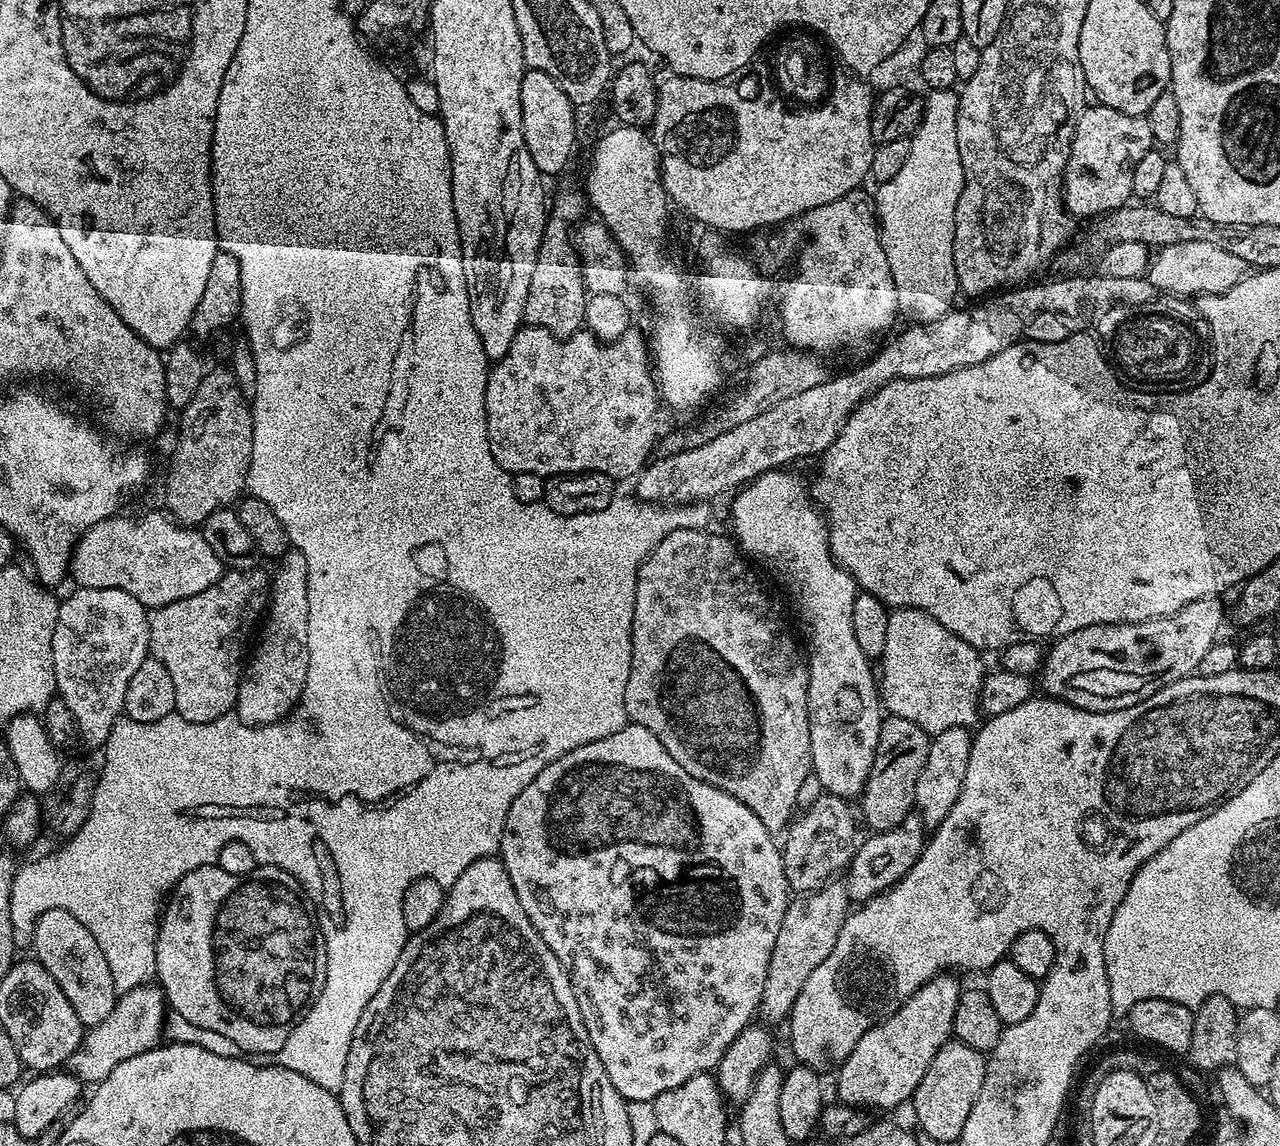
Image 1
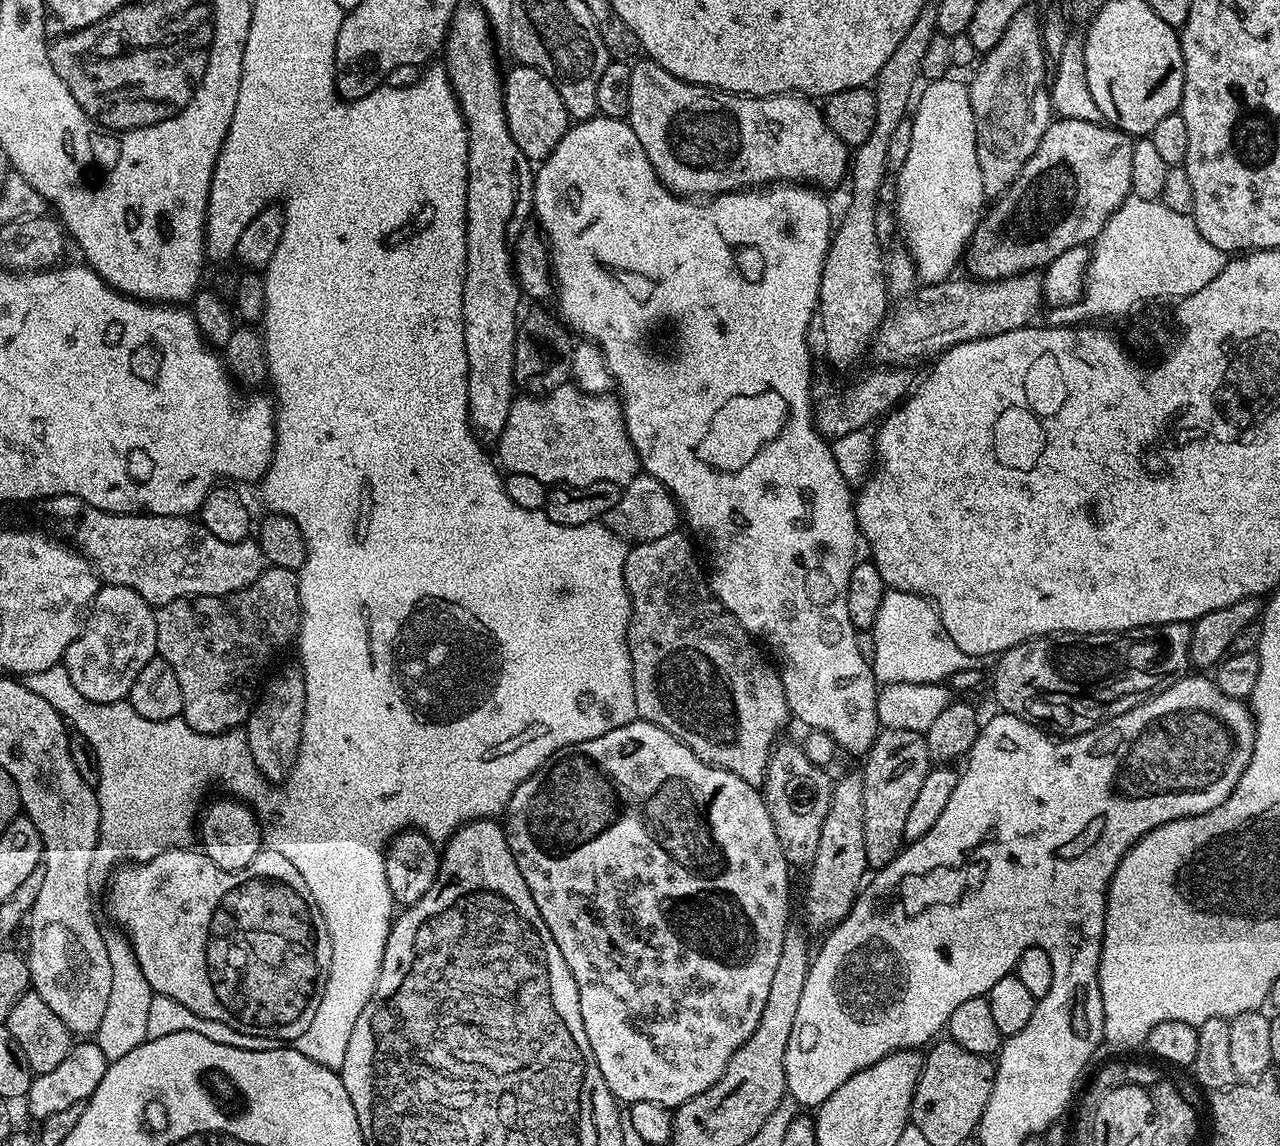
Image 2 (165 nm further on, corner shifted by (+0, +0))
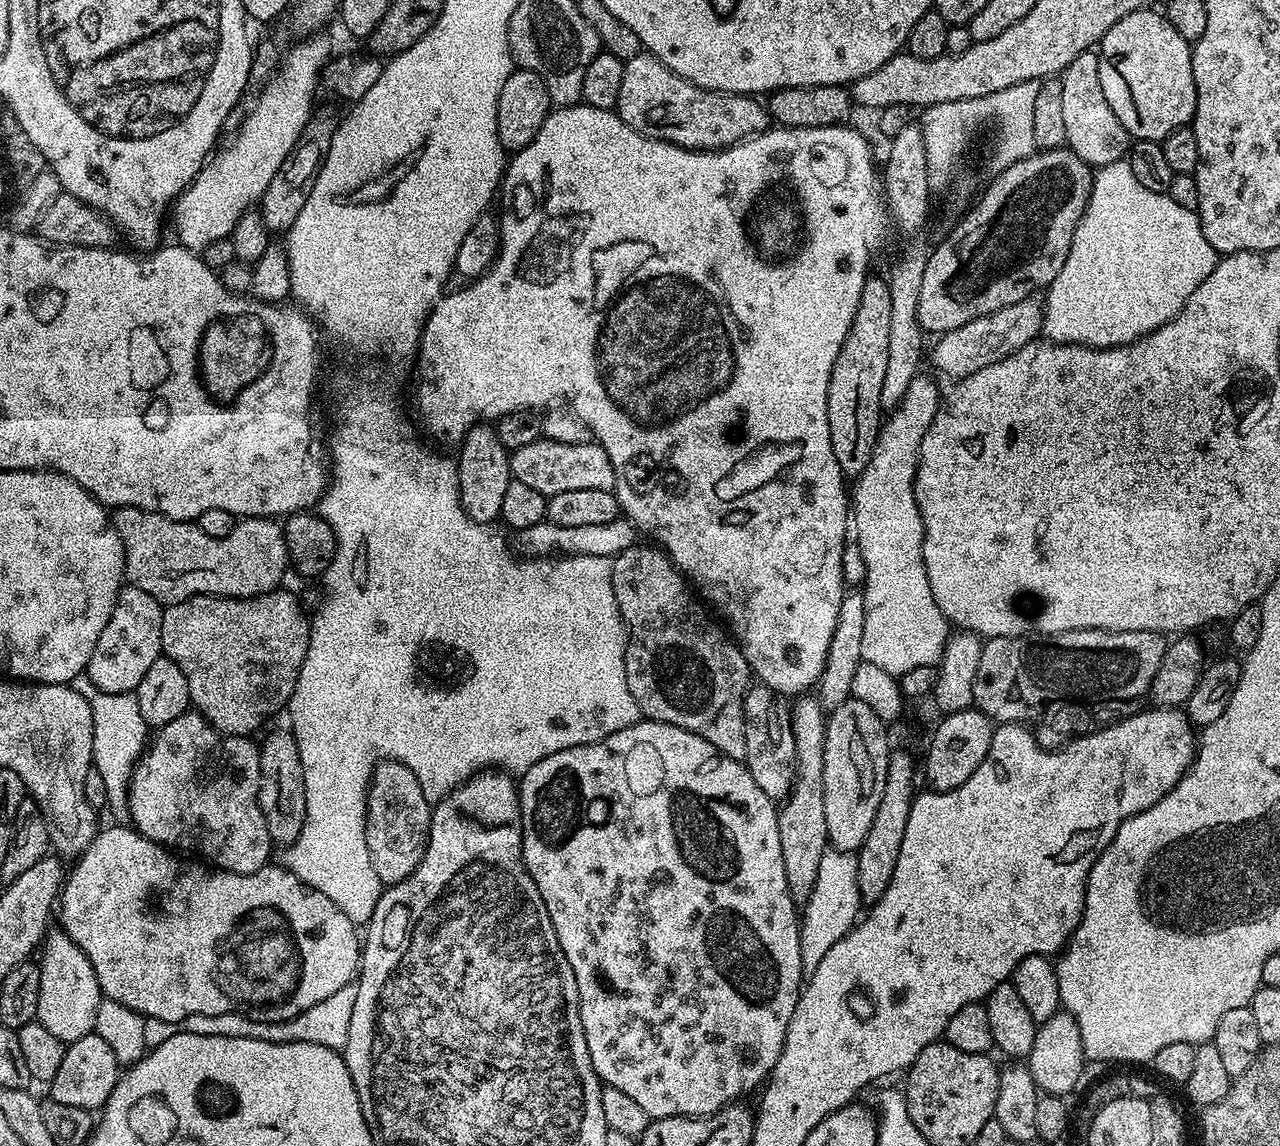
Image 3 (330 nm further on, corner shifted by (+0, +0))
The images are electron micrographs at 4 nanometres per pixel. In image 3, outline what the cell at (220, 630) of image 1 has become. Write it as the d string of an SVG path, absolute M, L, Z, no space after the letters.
M277 590L267 592L261 596L243 596L234 598L233 596L191 596L189 600L183 600L177 604L169 604L164 608L162 614L162 652L168 659L182 670L182 675L186 678L186 686L190 686L191 707L210 722L210 726L215 728L224 736L247 736L251 737L252 732L256 732L276 711L283 709L288 700L294 694L294 686L298 682L298 674L302 670L302 662L306 658L306 650L310 642L309 613L304 613L304 608L300 605L300 600L292 592Z

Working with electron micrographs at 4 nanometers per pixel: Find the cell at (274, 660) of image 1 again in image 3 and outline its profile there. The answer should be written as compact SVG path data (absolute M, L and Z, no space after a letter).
M272 732L265 738L260 750L260 809L266 818L266 830L273 845L287 846L302 834L306 822L306 782L302 770L302 758L295 735L288 732Z

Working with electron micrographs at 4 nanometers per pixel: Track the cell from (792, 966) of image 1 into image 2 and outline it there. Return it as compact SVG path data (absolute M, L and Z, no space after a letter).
M859 771L852 772L849 776L844 776L841 780L837 779L832 785L832 801L830 810L826 810L826 822L822 826L822 838L818 838L818 854L812 860L808 872L808 890L804 894L804 920L803 923L809 929L824 928L831 930L836 927L840 921L850 914L857 896L862 891L862 885L865 883L866 875L869 871L866 862L866 838L862 830L864 821L864 778Z

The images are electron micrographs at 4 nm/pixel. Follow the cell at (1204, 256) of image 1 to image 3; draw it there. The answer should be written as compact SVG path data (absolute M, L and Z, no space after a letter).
M1127 159L1114 161L1110 165L1101 167L1093 175L1092 193L1086 210L1074 230L1074 242L1070 242L1070 254L1066 254L1066 266L1062 266L1062 270L1058 270L1058 278L1054 278L1054 282L1046 289L1048 297L1045 295L1042 300L1044 305L1043 335L1053 344L1085 344L1088 348L1117 348L1123 344L1140 340L1146 334L1158 330L1166 322L1170 322L1180 313L1182 306L1186 306L1190 294L1194 294L1194 290L1198 290L1198 286L1202 286L1202 282L1206 282L1206 278L1210 278L1217 259L1218 254L1214 250L1214 246L1210 246L1210 242L1206 242L1206 234L1202 234L1200 217L1195 212L1186 210L1186 206L1178 206L1178 202L1174 202L1174 198L1170 198L1167 192L1146 190L1146 186L1142 186L1142 182L1138 182L1138 178L1134 178L1134 170L1130 170Z

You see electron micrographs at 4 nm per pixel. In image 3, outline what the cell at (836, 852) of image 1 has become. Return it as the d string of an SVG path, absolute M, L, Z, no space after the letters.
M753 683L744 695L744 733L746 754L742 763L750 778L758 782L762 794L774 802L783 801L796 780L796 751L789 701L764 684Z

